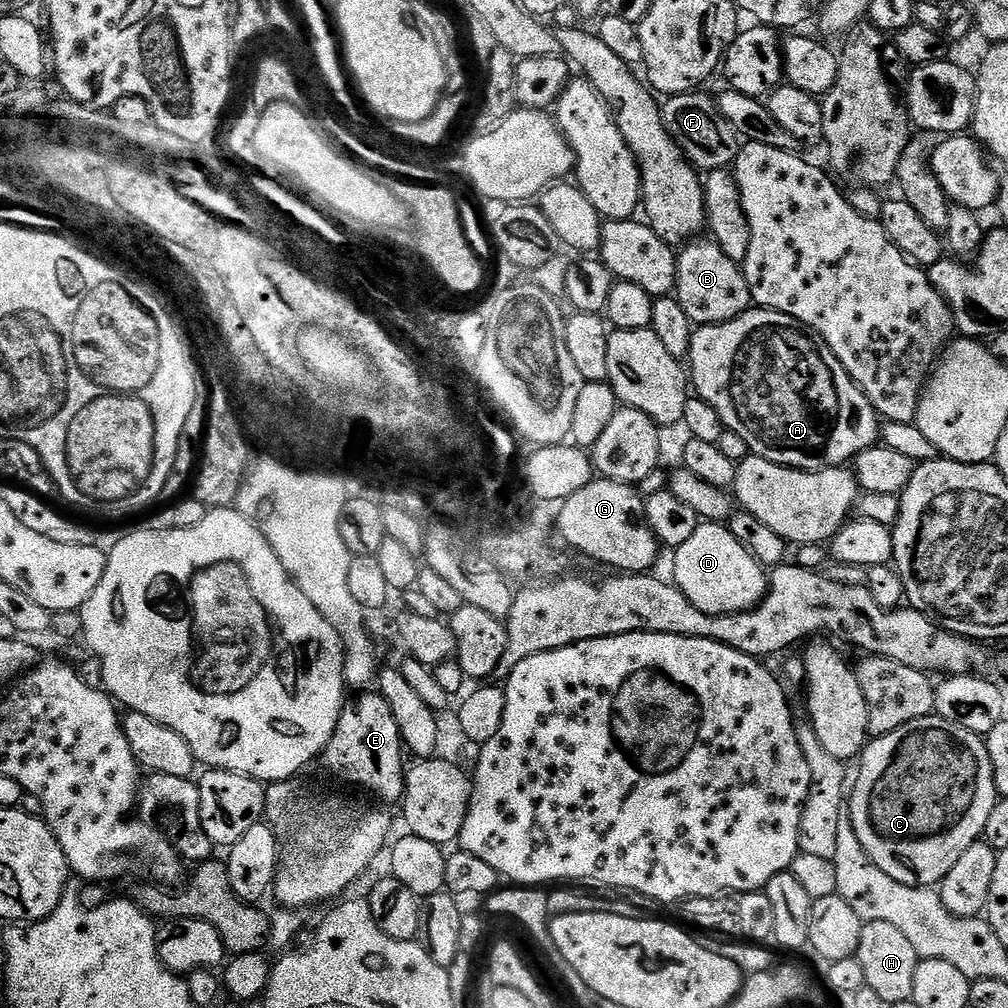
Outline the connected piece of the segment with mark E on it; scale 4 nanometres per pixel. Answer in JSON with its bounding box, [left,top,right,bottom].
[322,690,405,800]

